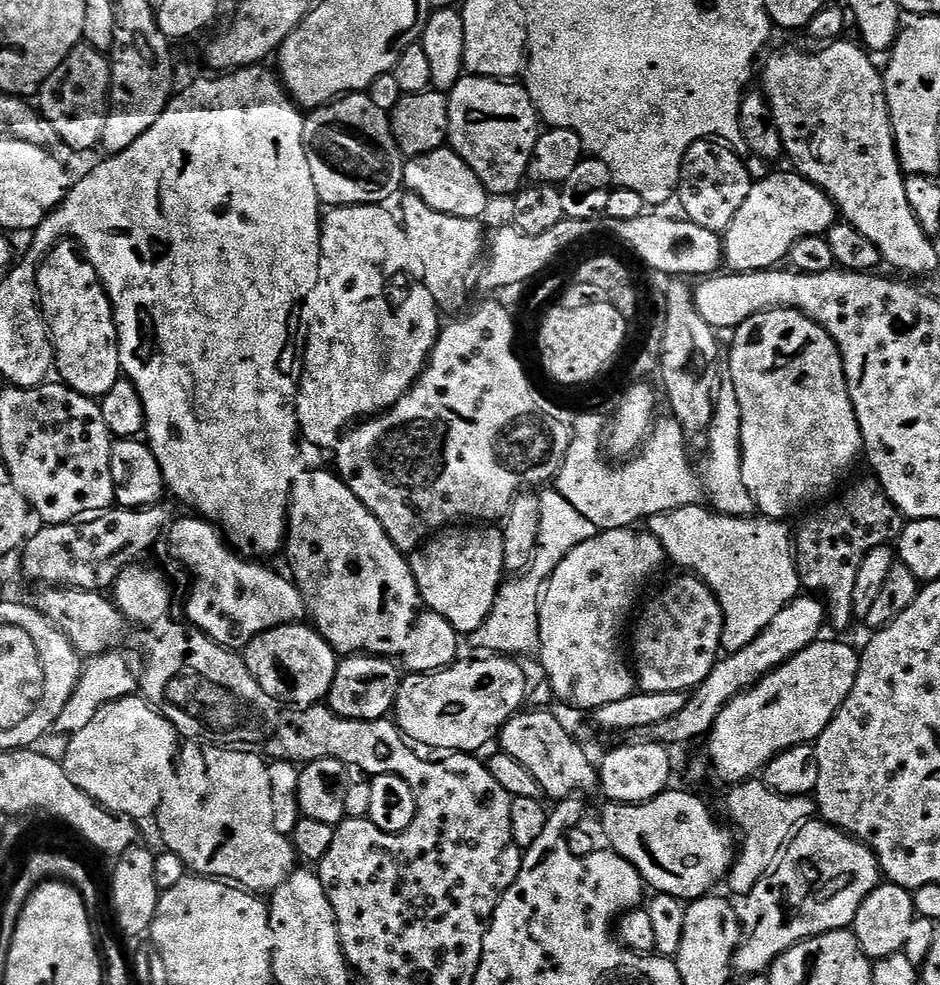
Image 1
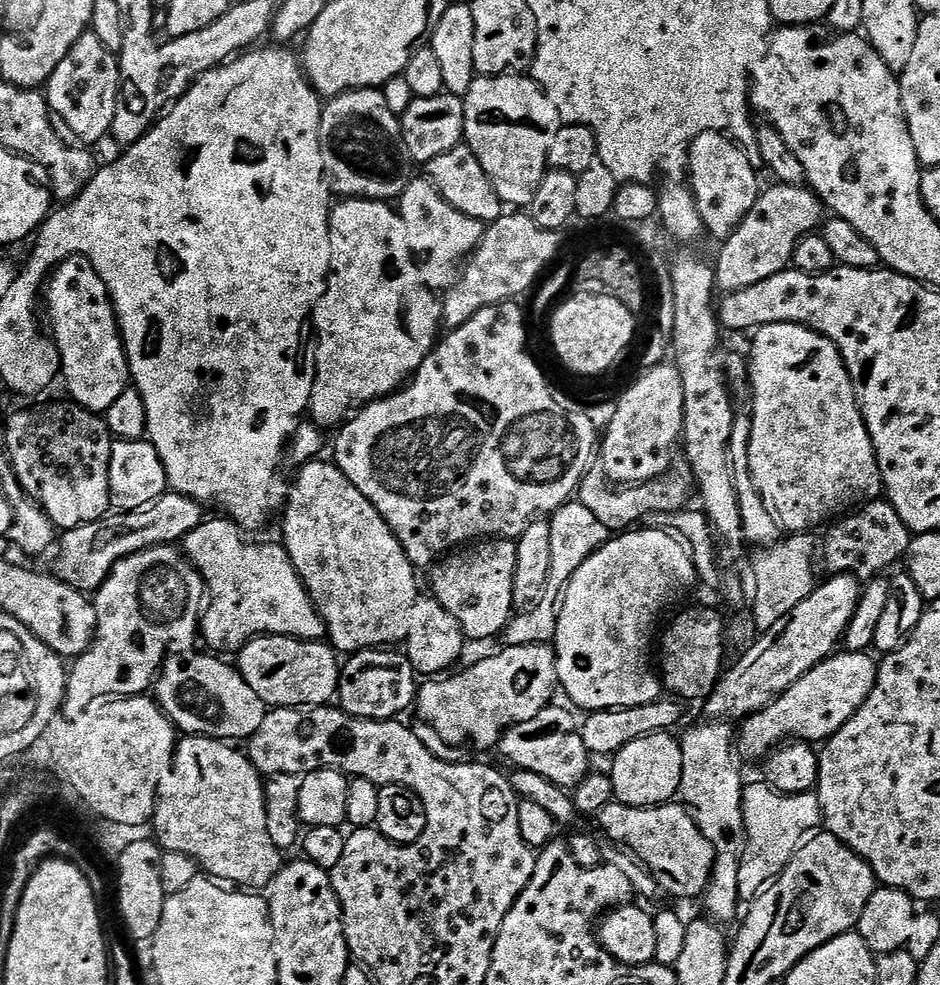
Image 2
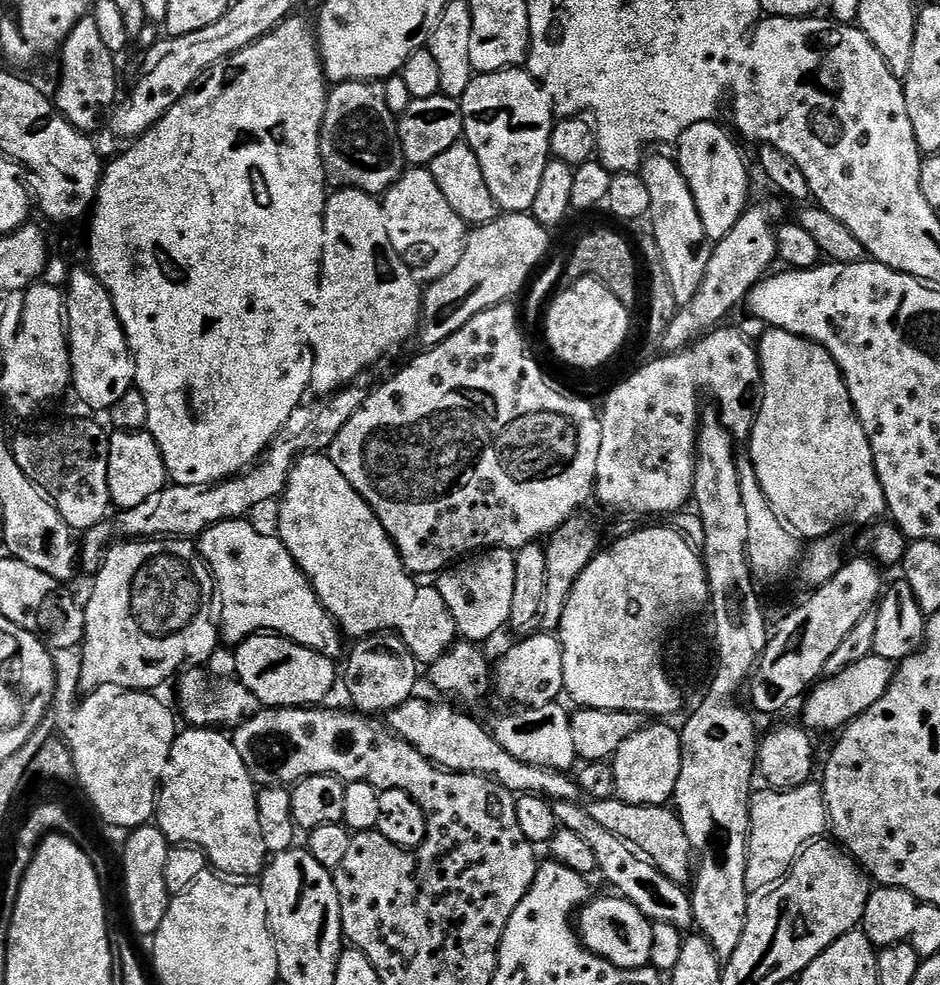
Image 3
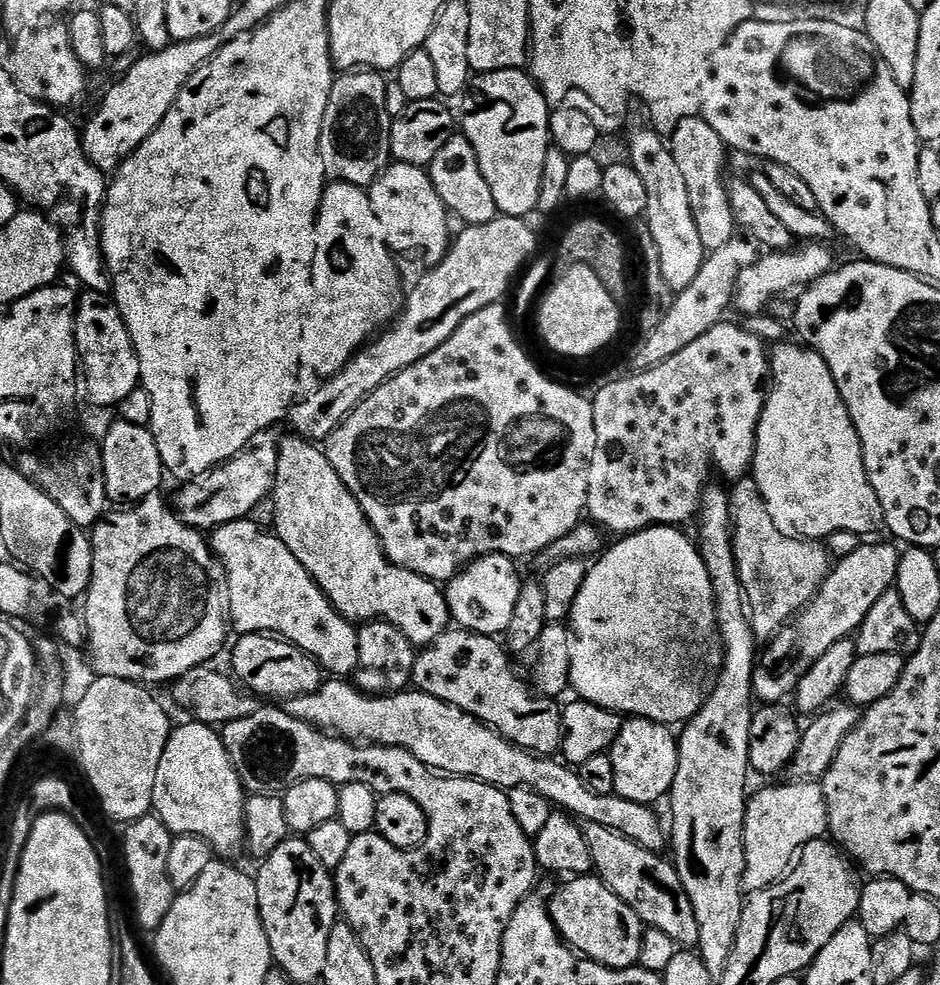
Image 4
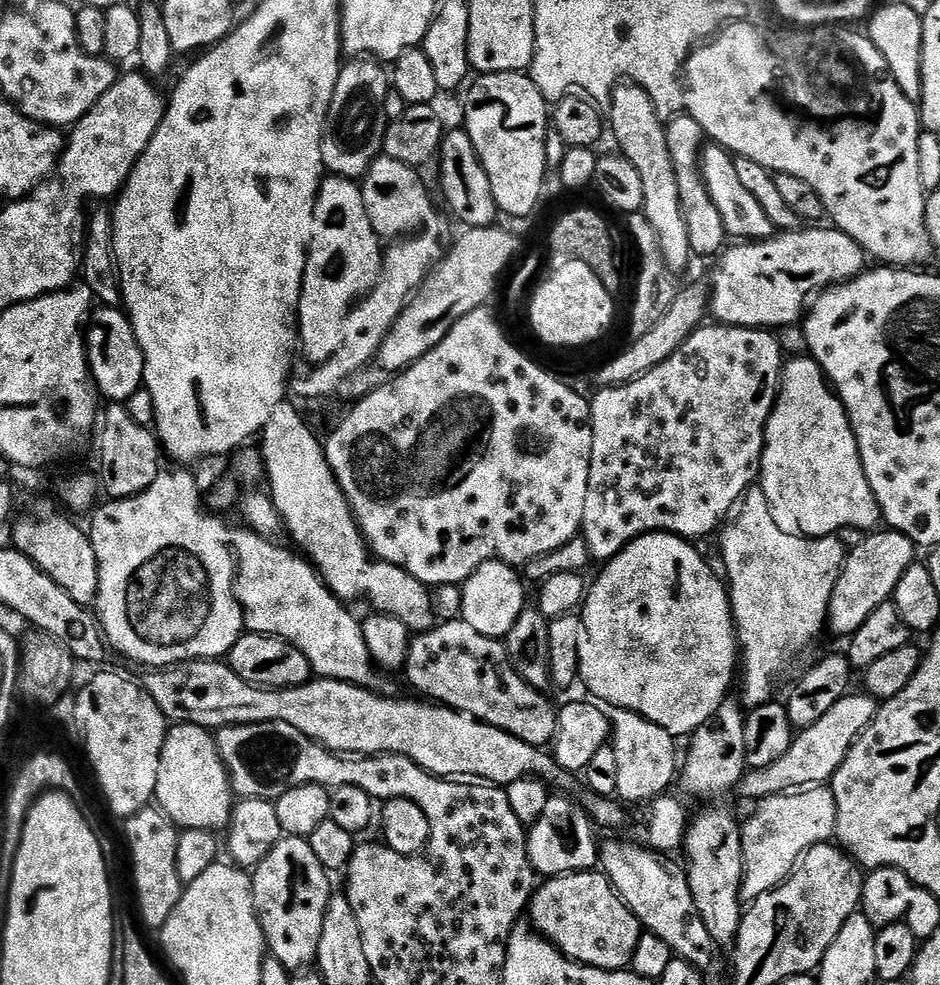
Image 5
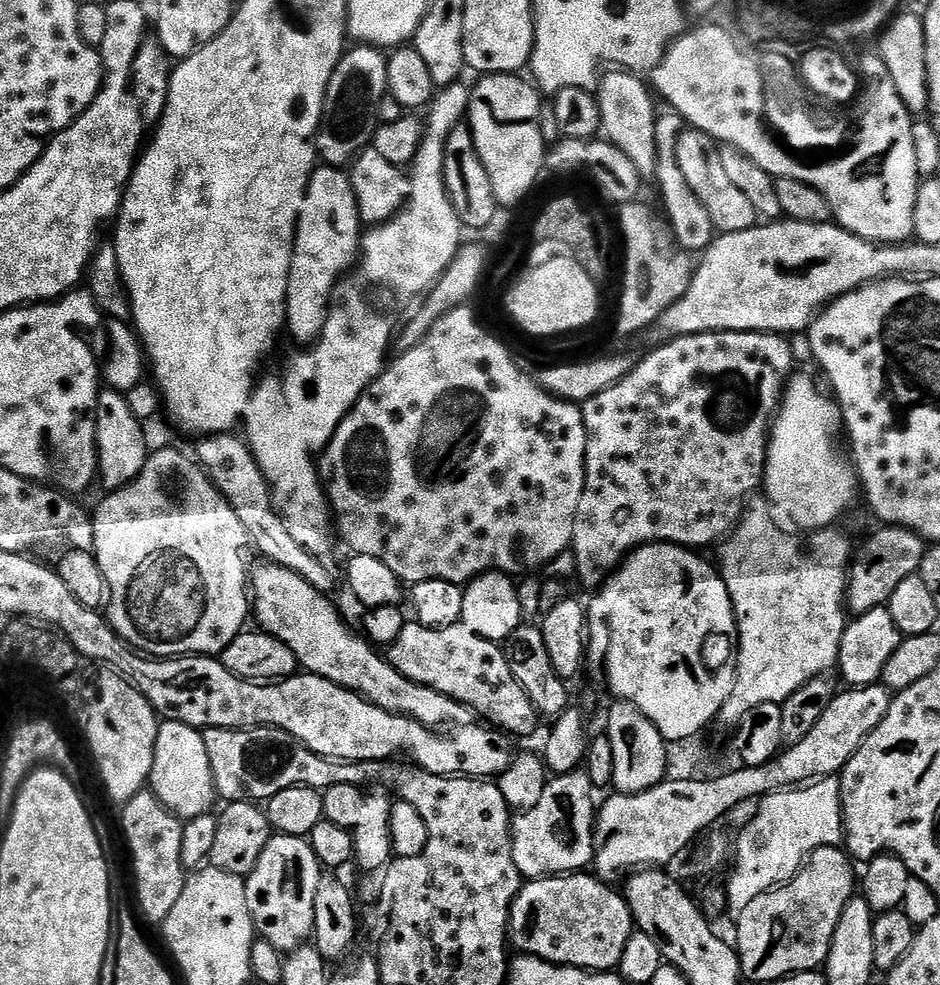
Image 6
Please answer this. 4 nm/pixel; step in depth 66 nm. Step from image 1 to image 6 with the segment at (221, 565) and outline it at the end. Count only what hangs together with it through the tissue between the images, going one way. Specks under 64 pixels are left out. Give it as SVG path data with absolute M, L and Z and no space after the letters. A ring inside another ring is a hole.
M260 562L255 565L250 576L250 592L254 597L254 620L268 635L278 638L290 650L294 650L297 665L305 673L321 676L346 690L356 692L363 700L368 700L374 706L386 710L395 716L410 716L417 720L424 728L444 730L447 724L452 726L468 726L473 723L474 713L471 708L460 704L454 698L446 698L446 694L438 694L438 690L430 690L421 684L410 682L410 678L402 675L398 669L389 664L383 655L380 656L375 647L359 631L352 632L352 628L340 617L340 612L328 601L329 597L319 592L306 578L294 574L294 570L286 570L277 564Z

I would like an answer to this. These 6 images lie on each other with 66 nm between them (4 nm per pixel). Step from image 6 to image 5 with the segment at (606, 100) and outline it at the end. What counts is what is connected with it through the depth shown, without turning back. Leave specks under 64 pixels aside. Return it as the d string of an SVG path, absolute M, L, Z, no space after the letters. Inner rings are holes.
M621 82L612 92L610 101L612 109L606 112L606 120L610 125L610 136L616 139L619 155L625 156L638 170L642 178L642 198L644 217L654 226L654 234L660 243L660 253L664 255L664 265L673 273L687 266L693 259L690 246L690 234L686 230L686 218L682 210L682 202L678 194L678 178L674 170L674 162L670 158L670 146L665 121L656 113L650 94L637 84Z

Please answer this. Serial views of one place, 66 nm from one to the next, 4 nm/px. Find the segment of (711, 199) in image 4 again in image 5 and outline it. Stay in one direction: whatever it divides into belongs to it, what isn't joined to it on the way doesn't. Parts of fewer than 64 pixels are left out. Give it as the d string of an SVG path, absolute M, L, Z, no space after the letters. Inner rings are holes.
M687 114L671 117L667 121L666 131L668 134L668 145L670 146L670 158L674 162L674 170L678 178L678 194L682 202L682 210L686 218L686 230L690 234L690 246L693 257L713 256L717 257L723 253L729 239L728 232L724 229L721 214L718 207L714 206L711 196L707 190L700 166L701 151L706 144L706 137L702 126L694 122L694 118Z

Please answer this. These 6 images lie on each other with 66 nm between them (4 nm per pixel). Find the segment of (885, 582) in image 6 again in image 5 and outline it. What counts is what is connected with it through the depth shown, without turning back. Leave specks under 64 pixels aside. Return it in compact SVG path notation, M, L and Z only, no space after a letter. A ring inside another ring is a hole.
M892 529L871 533L861 546L856 546L845 557L844 568L835 584L831 604L828 607L829 629L836 634L851 636L861 628L862 623L894 595L902 574L915 563L916 545L908 536Z

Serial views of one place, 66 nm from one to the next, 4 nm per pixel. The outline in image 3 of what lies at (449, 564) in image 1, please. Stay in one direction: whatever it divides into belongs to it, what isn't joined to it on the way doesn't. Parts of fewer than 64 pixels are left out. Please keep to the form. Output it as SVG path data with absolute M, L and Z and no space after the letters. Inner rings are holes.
M489 548L455 566L439 573L438 587L442 598L446 598L446 606L450 606L450 614L456 619L457 633L468 642L485 642L501 627L507 625L510 618L510 606L514 603L514 566L516 552L511 548Z

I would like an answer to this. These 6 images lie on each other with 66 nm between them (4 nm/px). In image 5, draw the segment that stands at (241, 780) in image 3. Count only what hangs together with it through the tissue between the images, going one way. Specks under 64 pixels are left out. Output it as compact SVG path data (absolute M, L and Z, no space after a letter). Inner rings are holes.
M178 723L169 727L158 762L158 786L154 800L160 811L171 818L177 829L193 828L207 832L227 829L232 821L234 793L228 777L228 768L222 762L220 751L216 749L216 737L209 729L199 728L197 724Z

